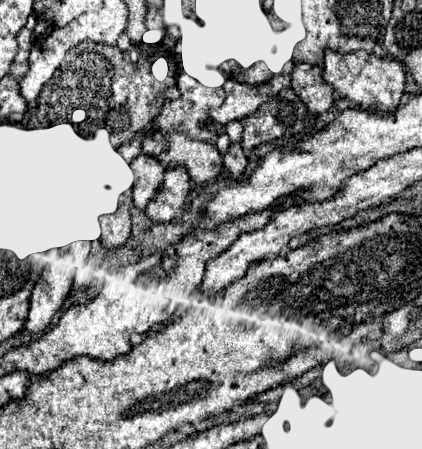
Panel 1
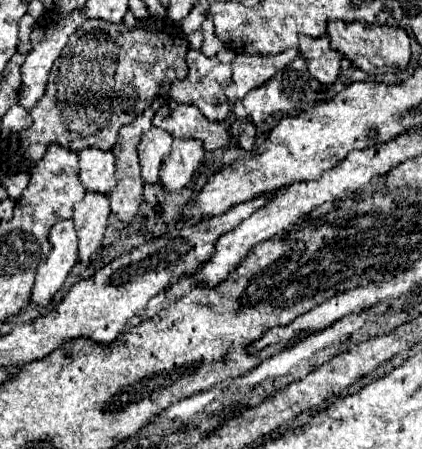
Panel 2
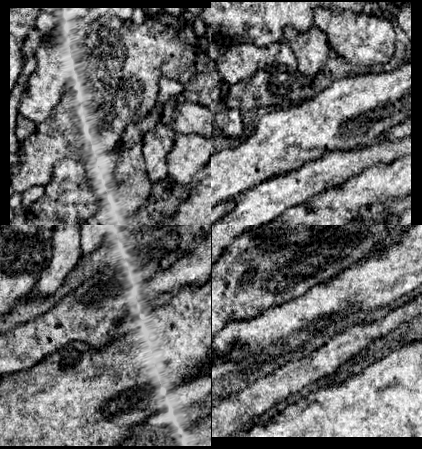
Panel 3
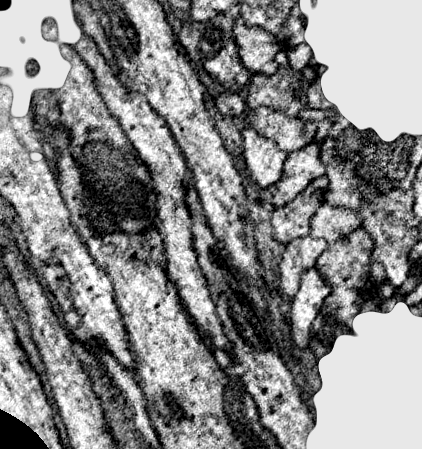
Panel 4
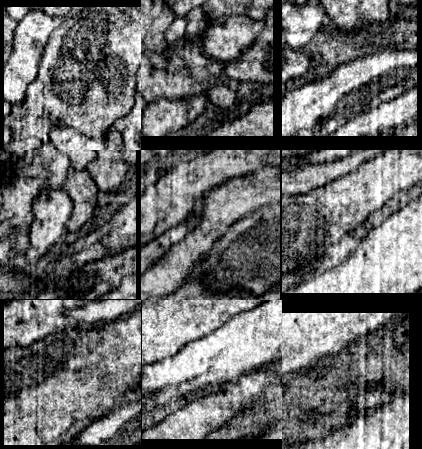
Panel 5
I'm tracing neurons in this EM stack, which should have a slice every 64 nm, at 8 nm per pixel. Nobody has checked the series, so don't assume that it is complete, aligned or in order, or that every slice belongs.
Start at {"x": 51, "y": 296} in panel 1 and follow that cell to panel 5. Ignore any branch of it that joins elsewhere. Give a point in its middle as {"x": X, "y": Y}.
{"x": 53, "y": 208}

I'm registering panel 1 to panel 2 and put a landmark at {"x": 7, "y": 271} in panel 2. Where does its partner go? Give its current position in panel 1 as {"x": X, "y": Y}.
{"x": 4, "y": 288}

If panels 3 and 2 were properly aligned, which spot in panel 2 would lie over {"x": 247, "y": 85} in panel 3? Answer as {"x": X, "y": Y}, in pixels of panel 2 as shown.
{"x": 260, "y": 90}

